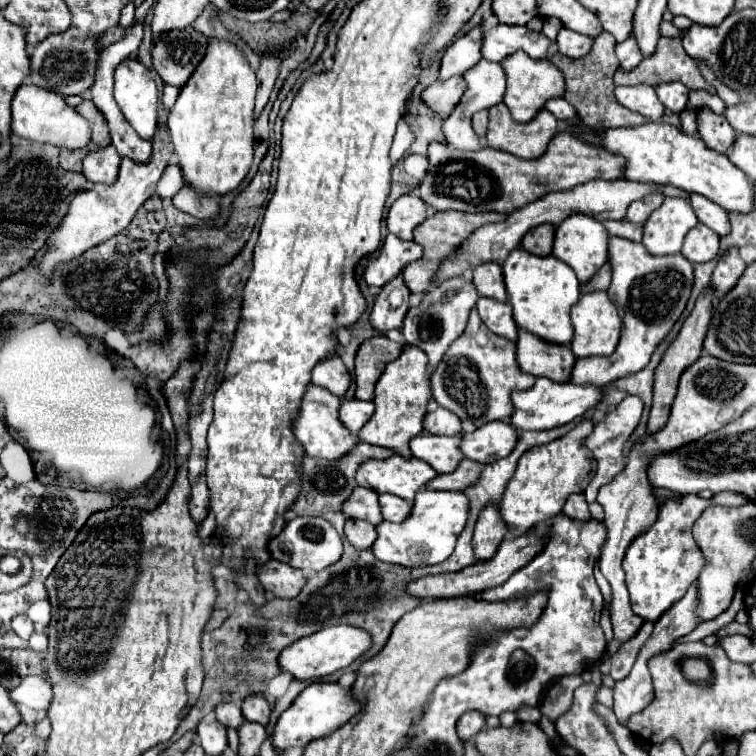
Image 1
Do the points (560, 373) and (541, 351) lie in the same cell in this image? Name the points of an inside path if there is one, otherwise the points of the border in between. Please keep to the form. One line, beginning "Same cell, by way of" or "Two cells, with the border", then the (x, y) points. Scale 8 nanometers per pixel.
Same cell, by way of (550, 364)

